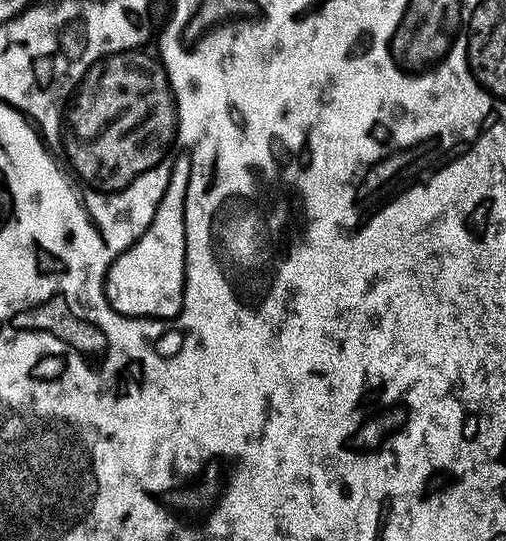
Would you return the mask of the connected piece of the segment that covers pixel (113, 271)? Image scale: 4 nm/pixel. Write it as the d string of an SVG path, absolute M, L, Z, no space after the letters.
M179 153L175 164L172 167L170 164L165 186L158 196L155 212L145 233L141 233L141 237L133 246L122 251L111 262L111 268L107 270L105 276L105 294L107 304L117 313L130 315L136 319L173 319L183 310L183 277L187 273L187 190L190 172L190 154Z

